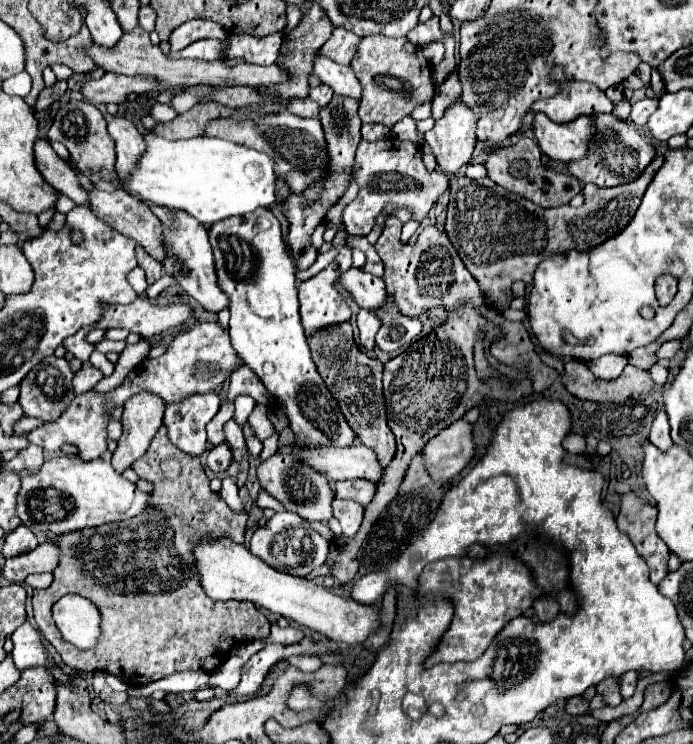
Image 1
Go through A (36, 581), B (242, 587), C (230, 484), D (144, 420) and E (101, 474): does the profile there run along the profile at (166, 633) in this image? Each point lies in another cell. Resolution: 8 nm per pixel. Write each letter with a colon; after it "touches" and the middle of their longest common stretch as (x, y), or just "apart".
A: touches (48, 586)
B: touches (198, 576)
C: touches (228, 504)
D: touches (148, 446)
E: touches (106, 523)

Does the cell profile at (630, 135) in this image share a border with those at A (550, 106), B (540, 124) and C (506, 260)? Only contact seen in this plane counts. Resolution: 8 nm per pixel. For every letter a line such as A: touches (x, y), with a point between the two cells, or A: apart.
A: touches (601, 111)
B: touches (587, 143)
C: touches (625, 183)

